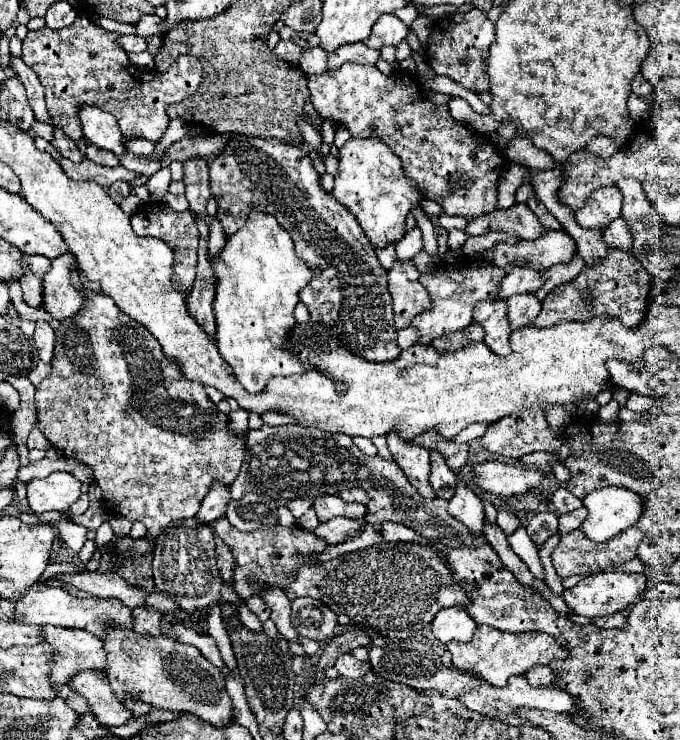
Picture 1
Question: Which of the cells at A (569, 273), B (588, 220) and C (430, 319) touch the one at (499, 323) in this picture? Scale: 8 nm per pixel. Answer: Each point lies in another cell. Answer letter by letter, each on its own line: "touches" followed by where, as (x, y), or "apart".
A: apart
B: apart
C: touches (476, 304)

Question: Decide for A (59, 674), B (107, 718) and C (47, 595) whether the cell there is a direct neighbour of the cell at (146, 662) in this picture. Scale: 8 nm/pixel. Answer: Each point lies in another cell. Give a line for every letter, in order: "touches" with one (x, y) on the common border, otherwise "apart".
A: touches (107, 653)
B: touches (109, 685)
C: touches (115, 629)

